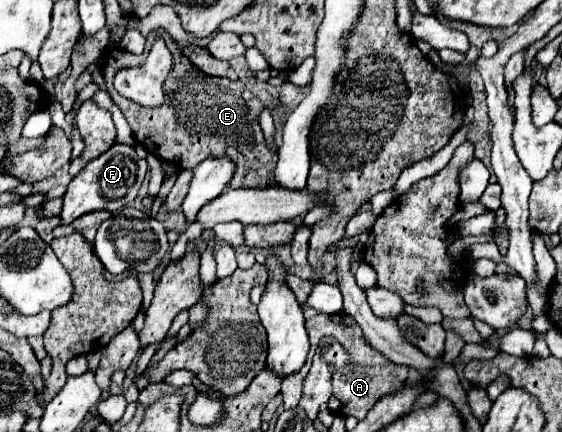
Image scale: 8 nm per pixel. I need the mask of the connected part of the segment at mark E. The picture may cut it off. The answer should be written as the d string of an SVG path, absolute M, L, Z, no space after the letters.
M172 39L164 41L174 55L174 69L170 73L170 79L166 81L166 107L160 109L144 109L134 105L126 97L120 97L112 87L112 61L104 53L108 91L114 103L122 109L136 143L150 151L150 155L174 165L182 165L182 169L192 169L206 157L226 155L238 165L234 179L228 183L228 189L274 187L276 153L266 147L262 129L258 125L258 113L264 109L258 97L254 97L240 81L202 75L202 71L190 67L190 61L182 55Z

